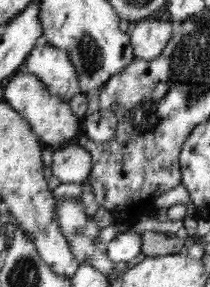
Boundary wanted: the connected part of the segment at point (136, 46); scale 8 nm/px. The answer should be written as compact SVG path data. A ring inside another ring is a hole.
M137 22L137 26L132 26L130 35L134 58L153 60L163 52L171 35L169 22Z

